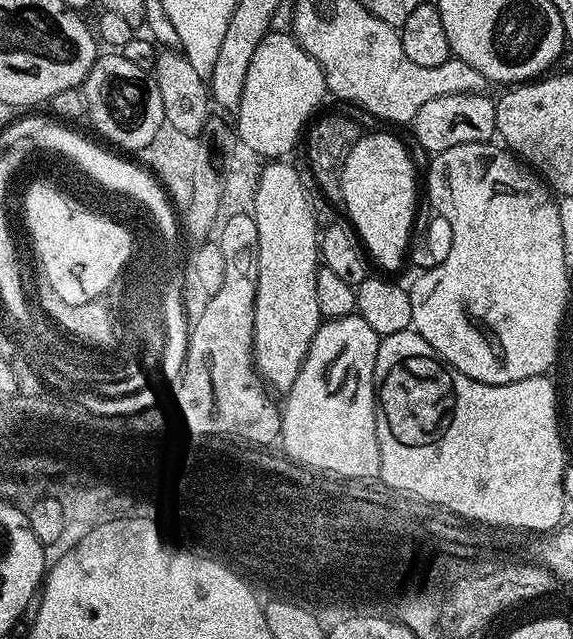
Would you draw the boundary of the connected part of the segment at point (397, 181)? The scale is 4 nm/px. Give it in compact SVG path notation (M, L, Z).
M375 131L372 135L367 133L360 134L359 139L353 145L353 149L349 149L349 157L345 157L345 165L343 166L343 172L341 173L341 193L343 194L342 206L347 207L346 218L349 220L350 226L357 232L368 256L373 260L379 267L384 267L384 272L395 273L399 266L402 265L403 261L408 258L409 248L412 244L413 228L417 222L417 215L415 215L415 174L417 174L417 168L415 163L411 159L411 152L408 144L402 143L395 135L390 135L387 131Z

